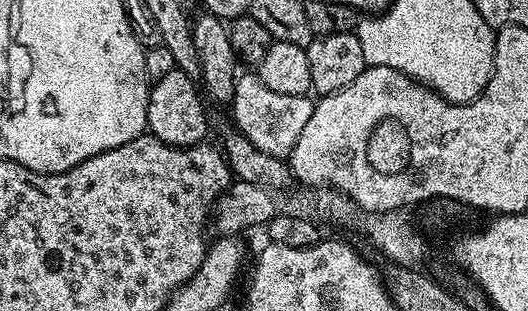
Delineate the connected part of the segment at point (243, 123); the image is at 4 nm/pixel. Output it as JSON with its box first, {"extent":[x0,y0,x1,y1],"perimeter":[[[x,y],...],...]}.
{"extent":[233,72,315,158],"perimeter":[[[242,72],[235,83],[233,100],[233,121],[236,132],[241,133],[259,151],[267,151],[267,155],[288,158],[289,152],[299,143],[299,135],[303,127],[307,127],[307,119],[311,119],[311,111],[315,104],[312,96],[283,95],[280,91],[271,91],[263,79],[259,79],[256,72]]]}

